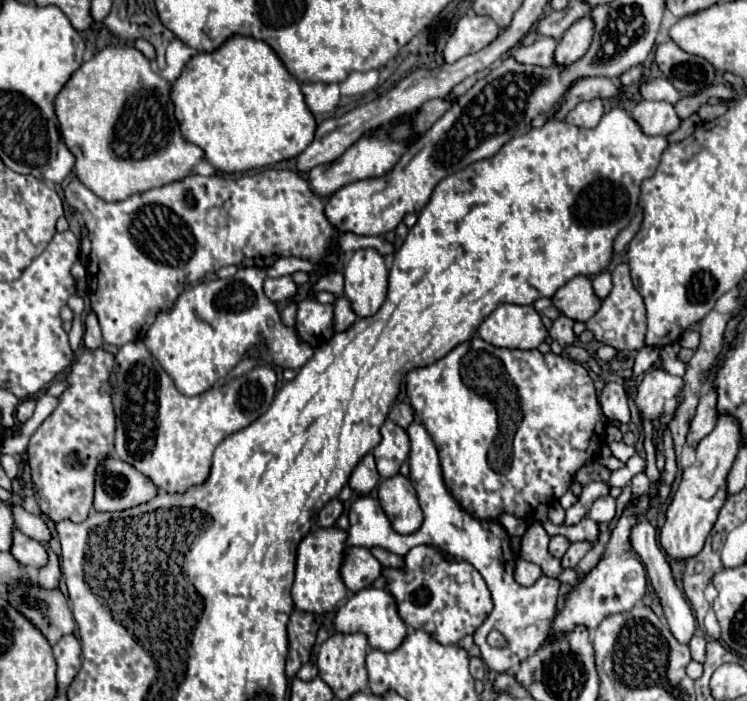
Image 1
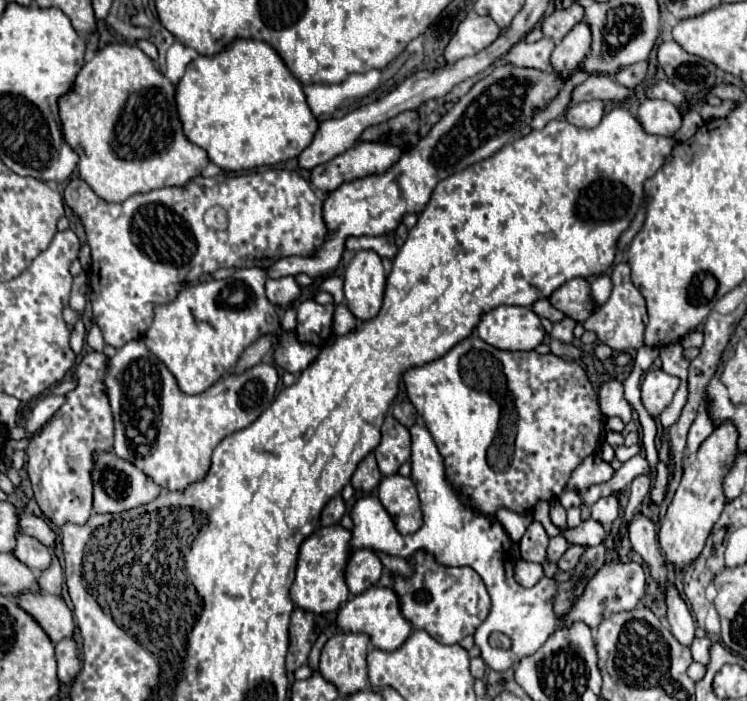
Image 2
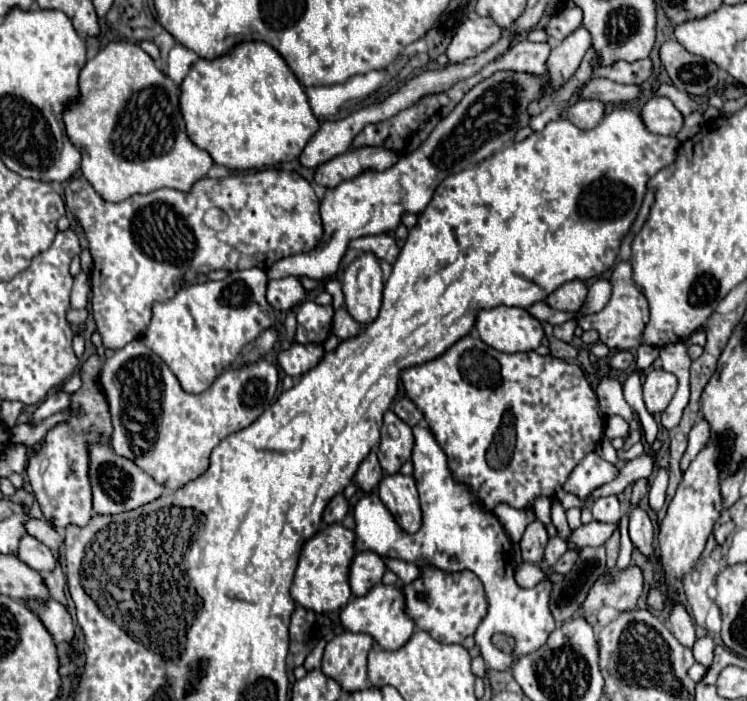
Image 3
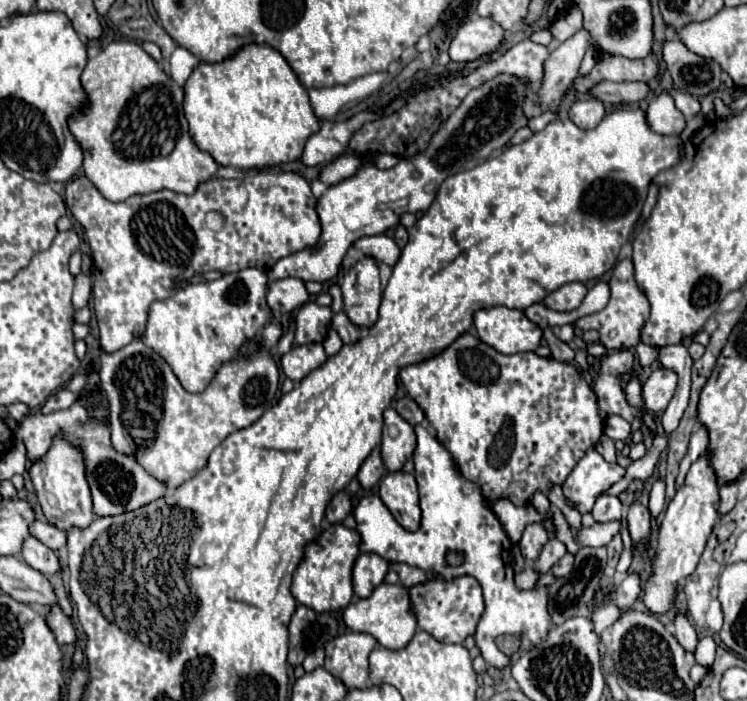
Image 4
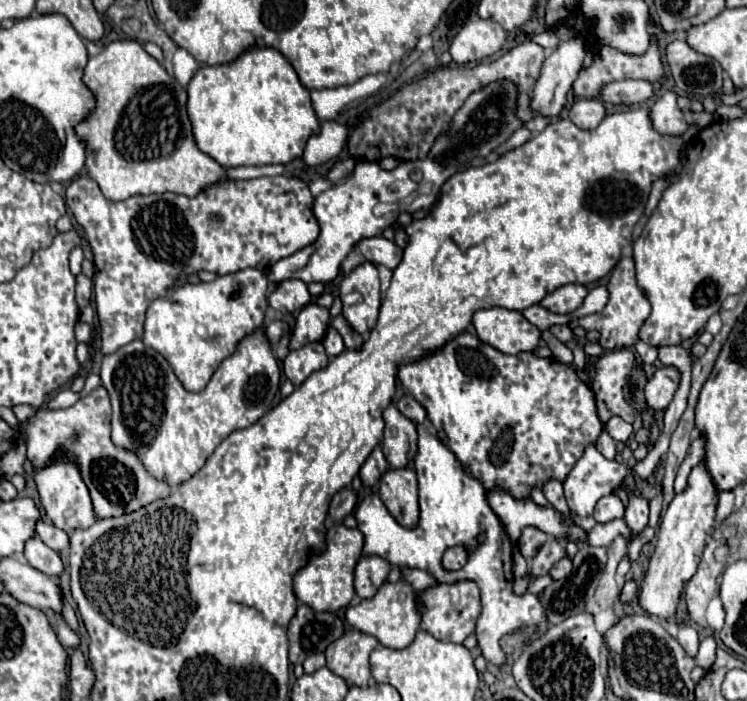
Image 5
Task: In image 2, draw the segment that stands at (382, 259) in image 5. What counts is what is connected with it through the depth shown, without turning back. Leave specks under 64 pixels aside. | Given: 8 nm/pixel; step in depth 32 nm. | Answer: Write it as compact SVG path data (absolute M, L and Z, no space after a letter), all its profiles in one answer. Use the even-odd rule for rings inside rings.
M360 236L360 238L348 238L346 250L374 250L380 258L394 260L398 248L392 238L388 236Z

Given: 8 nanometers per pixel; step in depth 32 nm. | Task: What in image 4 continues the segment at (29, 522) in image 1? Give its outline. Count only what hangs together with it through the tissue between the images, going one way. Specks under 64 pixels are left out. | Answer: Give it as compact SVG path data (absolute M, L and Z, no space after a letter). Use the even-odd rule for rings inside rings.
M36 520L32 526L30 526L30 532L32 536L36 536L40 542L44 542L48 548L52 548L54 552L58 552L60 548L66 546L66 532L58 530L54 524L50 522L40 522Z

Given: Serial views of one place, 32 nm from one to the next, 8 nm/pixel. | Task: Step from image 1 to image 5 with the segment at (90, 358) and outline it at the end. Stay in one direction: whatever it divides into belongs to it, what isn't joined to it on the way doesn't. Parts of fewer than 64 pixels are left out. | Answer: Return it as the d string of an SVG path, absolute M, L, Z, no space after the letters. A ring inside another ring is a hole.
M56 460L50 466L36 470L34 480L38 486L38 494L40 494L40 502L44 506L44 512L48 514L48 518L54 522L56 528L72 534L74 530L90 528L96 522L88 488L82 482L80 472L74 464L70 464L68 460Z

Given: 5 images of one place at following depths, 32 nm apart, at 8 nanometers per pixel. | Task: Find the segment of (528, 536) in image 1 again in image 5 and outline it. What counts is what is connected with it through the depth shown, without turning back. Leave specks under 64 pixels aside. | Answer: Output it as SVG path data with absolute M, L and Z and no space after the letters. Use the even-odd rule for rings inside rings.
M532 526L524 528L524 530L522 530L522 536L520 536L520 540L518 540L518 546L520 546L520 552L524 554L524 558L526 558L526 560L532 558L534 552L544 544L546 538L548 538L548 536L546 536L544 532L540 532L538 528L532 528Z

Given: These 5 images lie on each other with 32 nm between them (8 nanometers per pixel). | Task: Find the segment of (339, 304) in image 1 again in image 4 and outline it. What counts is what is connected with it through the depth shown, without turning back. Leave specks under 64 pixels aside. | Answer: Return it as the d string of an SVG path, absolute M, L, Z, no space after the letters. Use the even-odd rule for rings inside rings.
M344 312L334 314L334 318L332 318L332 328L336 328L336 332L340 334L340 338L342 338L344 344L354 344L354 342L358 342L358 340L360 340L360 334L362 334L362 330L358 330L358 328L346 318Z

